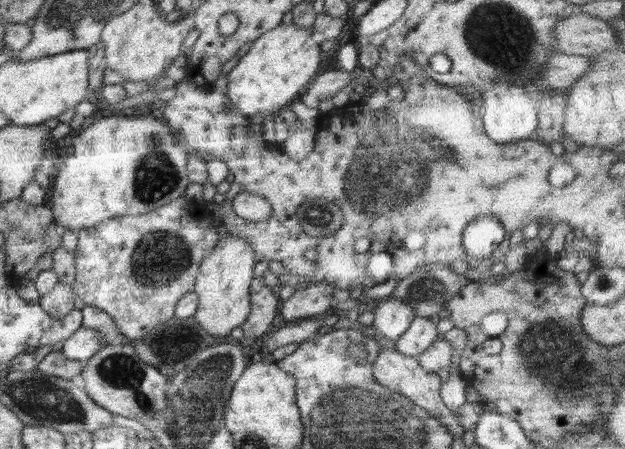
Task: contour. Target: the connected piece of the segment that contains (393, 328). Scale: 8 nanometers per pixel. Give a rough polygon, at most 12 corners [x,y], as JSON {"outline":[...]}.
{"outline":[[385,298],[372,325],[396,341],[416,317],[412,306]]}

